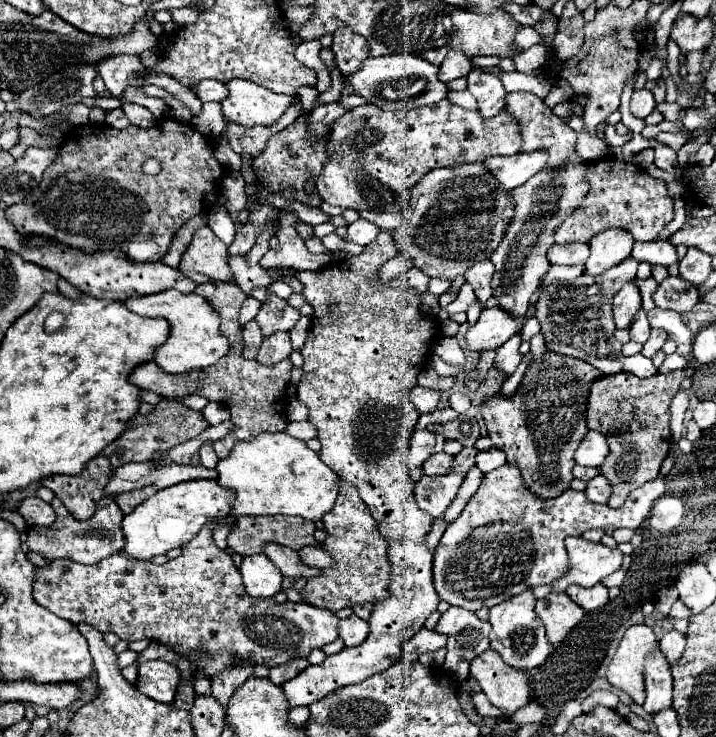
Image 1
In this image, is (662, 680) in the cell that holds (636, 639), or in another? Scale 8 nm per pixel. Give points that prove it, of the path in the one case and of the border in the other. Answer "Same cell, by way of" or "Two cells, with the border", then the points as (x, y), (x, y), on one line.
Two cells, with the border (642, 705), (645, 703), (646, 698), (644, 677), (645, 662), (647, 662), (647, 658), (651, 654), (655, 654), (655, 652), (659, 650)

